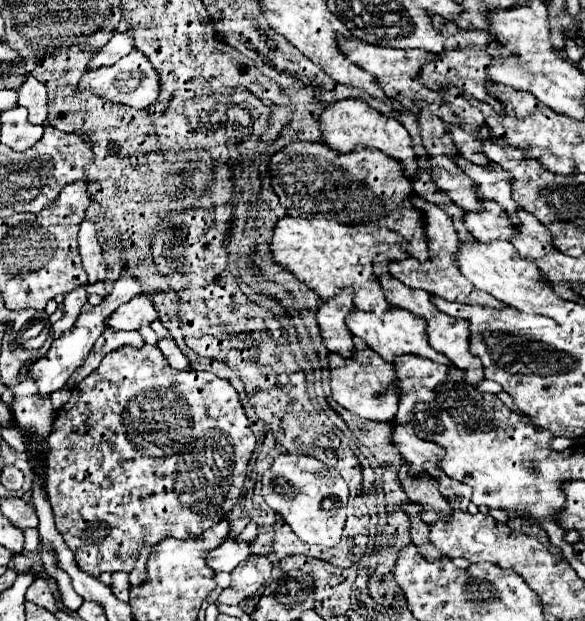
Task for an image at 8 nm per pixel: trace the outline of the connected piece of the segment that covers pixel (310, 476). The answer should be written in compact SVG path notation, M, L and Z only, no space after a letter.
M282 453L262 475L262 497L302 541L324 547L334 547L340 543L346 521L340 507L346 507L348 485L334 467L330 467L330 471L320 471L314 467L314 457L310 455Z

